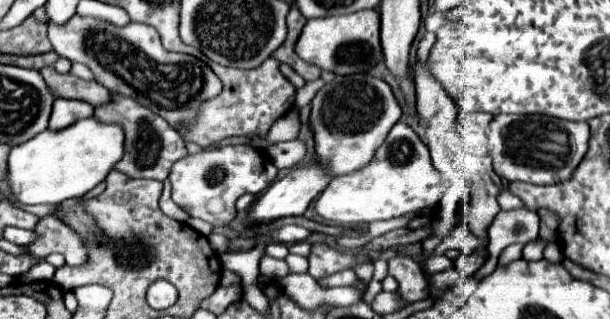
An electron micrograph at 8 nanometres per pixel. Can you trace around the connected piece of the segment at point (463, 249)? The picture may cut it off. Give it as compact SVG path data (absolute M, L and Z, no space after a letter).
M460 223L460 225L454 229L454 233L452 233L450 237L446 237L446 239L438 245L436 255L442 255L446 249L458 249L460 253L470 255L470 253L474 253L474 251L476 251L478 247L482 247L482 245L484 245L484 241L470 231L468 223Z

